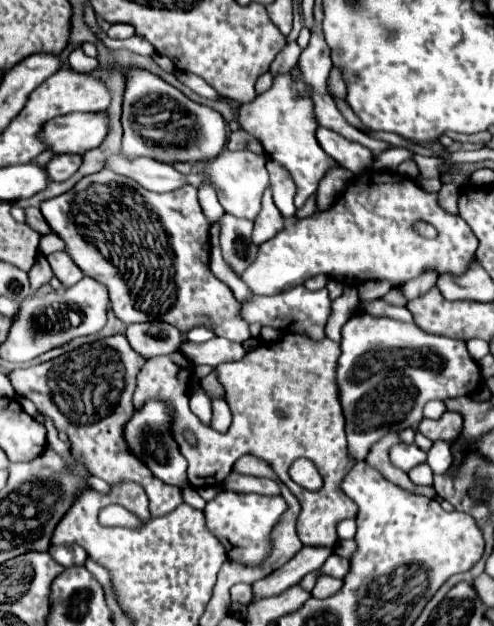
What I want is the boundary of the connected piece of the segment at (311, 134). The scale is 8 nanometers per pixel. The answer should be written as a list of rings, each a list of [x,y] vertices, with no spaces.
[[[289,71],[273,75],[271,89],[257,95],[253,103],[239,107],[239,123],[247,133],[261,141],[265,153],[269,153],[271,159],[279,161],[291,173],[293,181],[297,183],[295,207],[301,209],[303,203],[317,191],[319,181],[335,165],[335,159],[331,159],[317,143],[315,131],[319,129],[319,123],[313,111],[311,89],[303,83],[301,73]]]

